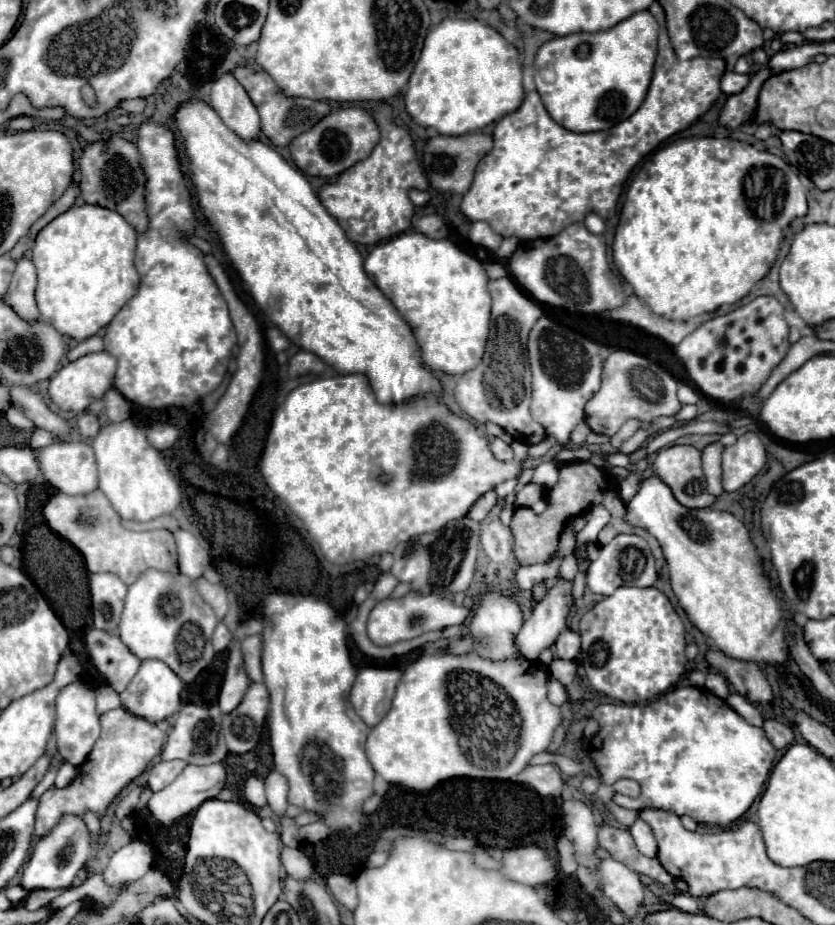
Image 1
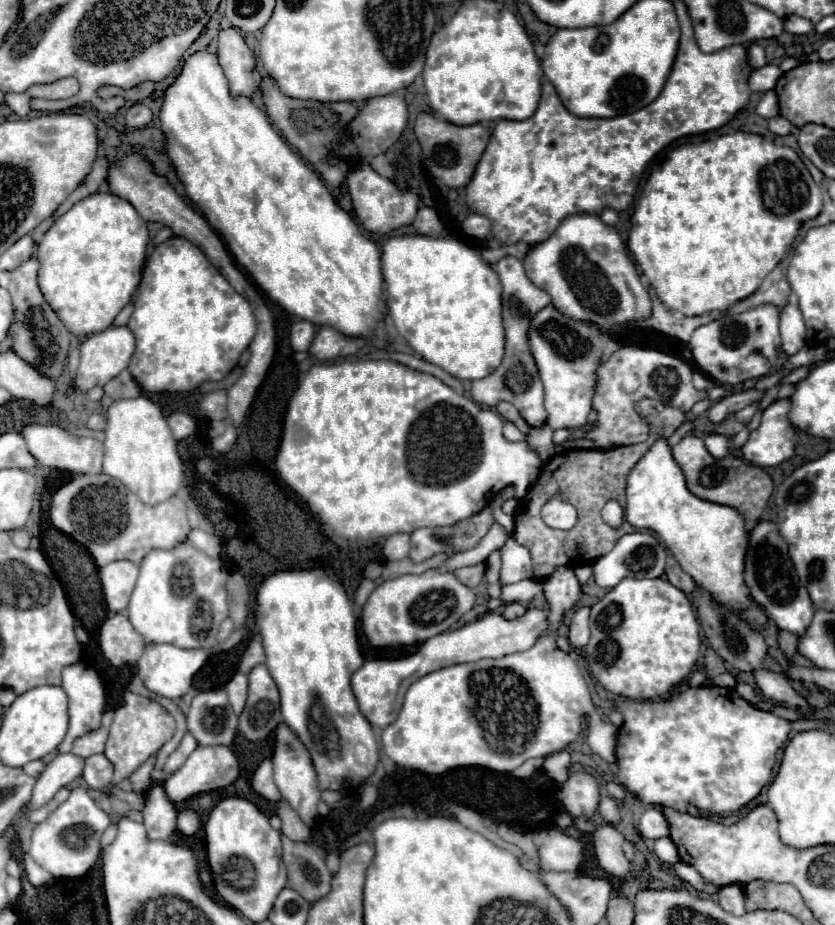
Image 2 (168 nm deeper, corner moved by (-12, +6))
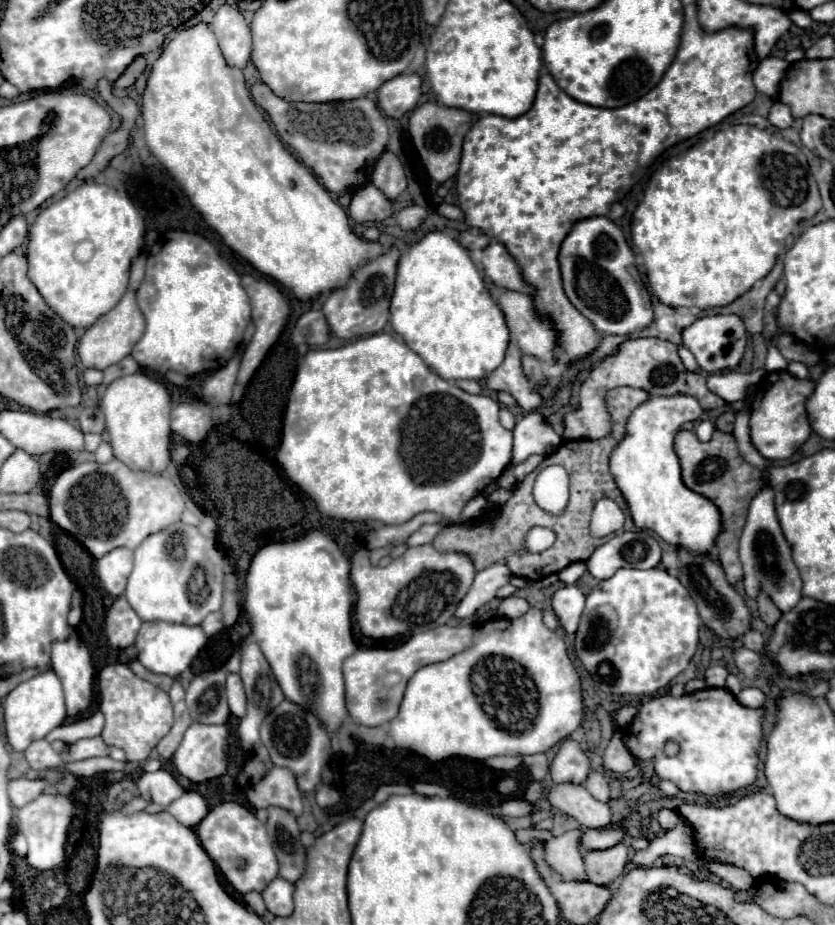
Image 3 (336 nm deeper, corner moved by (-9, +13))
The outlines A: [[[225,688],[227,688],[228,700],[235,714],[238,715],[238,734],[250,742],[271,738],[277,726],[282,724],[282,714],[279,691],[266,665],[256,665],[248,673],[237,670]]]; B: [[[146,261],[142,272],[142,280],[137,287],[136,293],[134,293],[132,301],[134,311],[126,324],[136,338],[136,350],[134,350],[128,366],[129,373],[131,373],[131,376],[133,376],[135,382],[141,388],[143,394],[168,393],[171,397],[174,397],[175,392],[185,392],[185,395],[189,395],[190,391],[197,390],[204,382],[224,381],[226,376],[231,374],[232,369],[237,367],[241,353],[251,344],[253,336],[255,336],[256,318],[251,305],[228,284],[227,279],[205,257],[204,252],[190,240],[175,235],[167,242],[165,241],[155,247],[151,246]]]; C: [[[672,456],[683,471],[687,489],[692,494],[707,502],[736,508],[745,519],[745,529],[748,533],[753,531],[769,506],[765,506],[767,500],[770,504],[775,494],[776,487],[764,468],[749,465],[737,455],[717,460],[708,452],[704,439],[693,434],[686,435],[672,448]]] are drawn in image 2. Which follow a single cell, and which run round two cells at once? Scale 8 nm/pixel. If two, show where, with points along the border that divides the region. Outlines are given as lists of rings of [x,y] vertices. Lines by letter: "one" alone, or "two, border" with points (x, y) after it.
A: two, border (248, 673), (247, 696), (239, 715)
B: one
C: one

